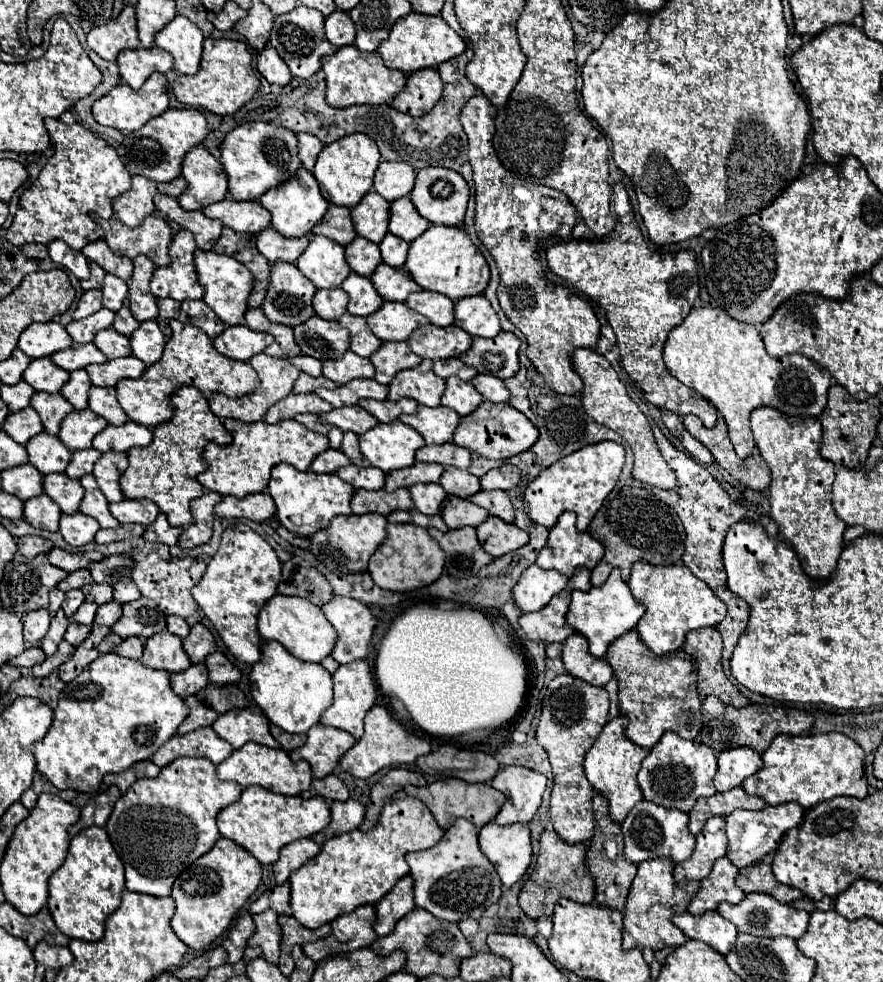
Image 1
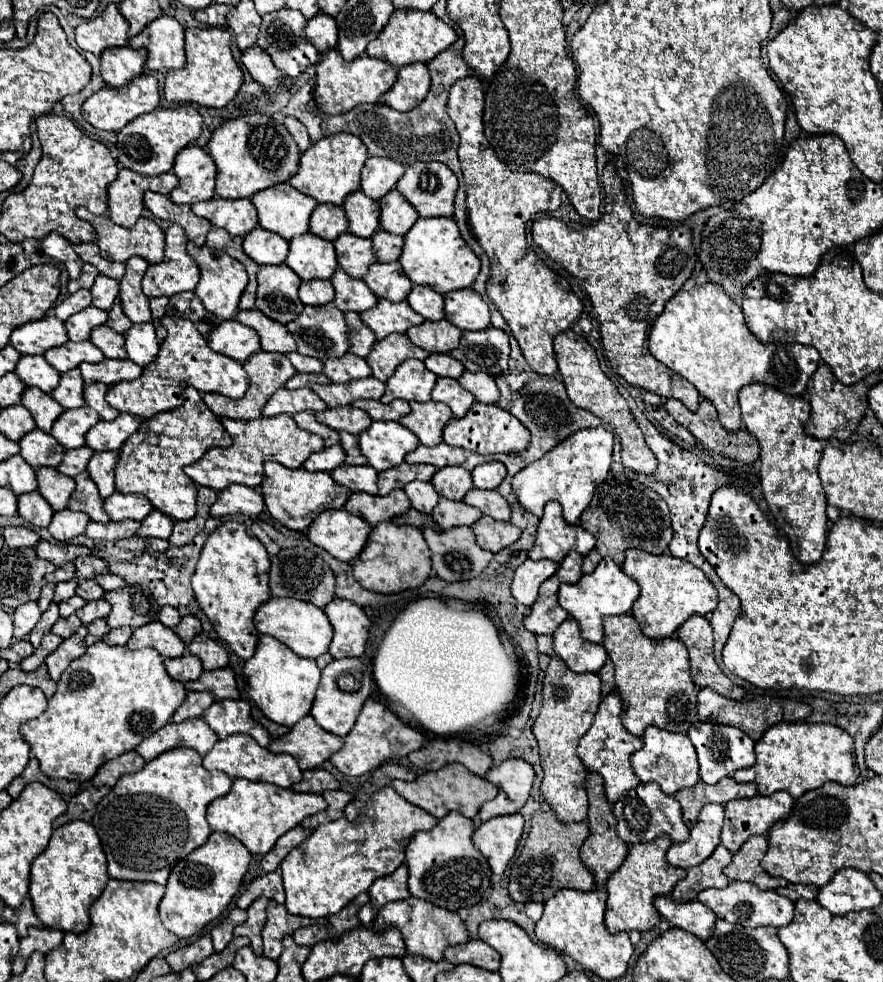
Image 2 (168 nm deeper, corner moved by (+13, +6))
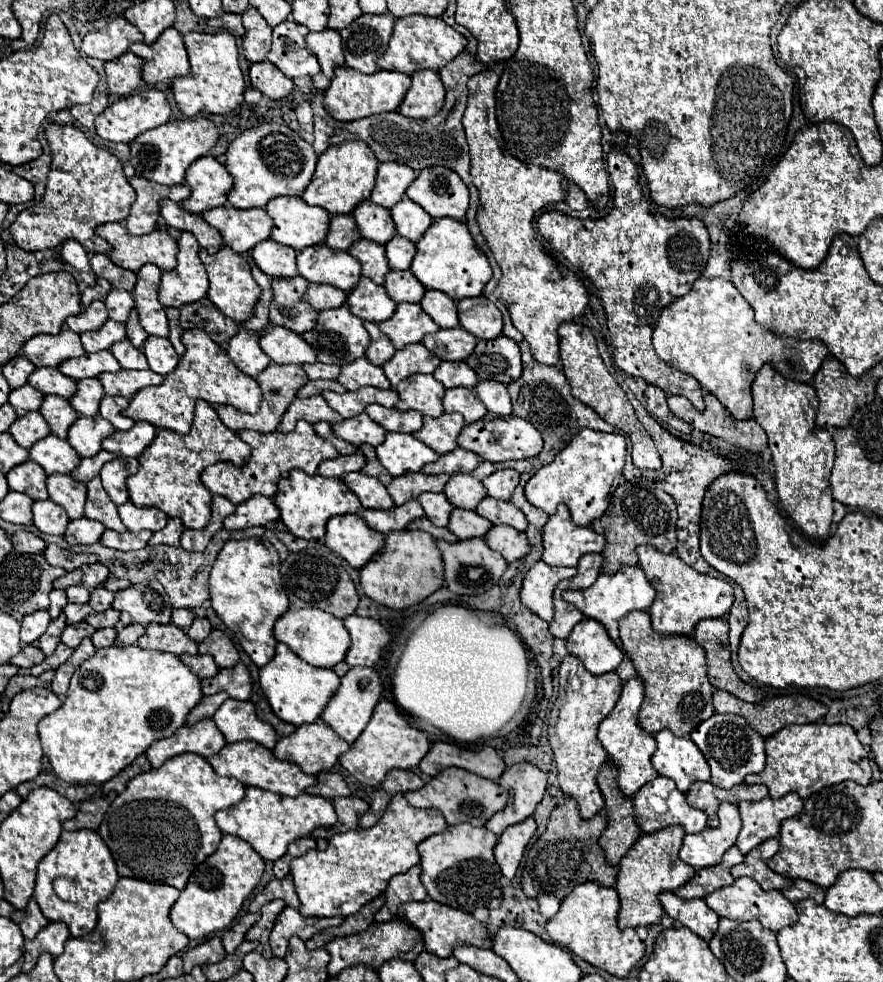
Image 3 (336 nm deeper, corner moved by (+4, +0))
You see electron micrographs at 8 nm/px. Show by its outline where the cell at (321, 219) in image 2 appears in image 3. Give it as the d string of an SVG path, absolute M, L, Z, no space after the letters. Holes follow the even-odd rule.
M332 215L330 217L330 227L328 227L328 237L326 237L326 245L330 249L342 249L348 251L352 243L356 243L360 239L360 231L358 225L354 221L352 215Z

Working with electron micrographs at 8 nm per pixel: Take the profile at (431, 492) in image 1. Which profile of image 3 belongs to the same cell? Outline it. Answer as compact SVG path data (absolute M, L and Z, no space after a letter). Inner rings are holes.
M422 493L418 497L420 505L424 507L426 511L426 517L438 525L438 527L446 527L448 525L448 519L450 519L450 511L452 511L452 505L448 503L448 499L442 495L442 493Z

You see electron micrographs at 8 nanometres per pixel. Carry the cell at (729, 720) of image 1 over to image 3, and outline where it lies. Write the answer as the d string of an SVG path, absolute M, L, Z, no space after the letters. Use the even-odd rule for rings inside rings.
M716 691L712 697L712 703L714 703L716 713L736 713L736 715L744 717L748 721L748 725L752 729L756 729L764 739L768 739L770 735L778 733L782 727L792 725L792 723L820 723L828 711L822 703L818 703L806 695L800 695L800 693L770 697L770 699L762 699L760 703L746 703L726 691Z

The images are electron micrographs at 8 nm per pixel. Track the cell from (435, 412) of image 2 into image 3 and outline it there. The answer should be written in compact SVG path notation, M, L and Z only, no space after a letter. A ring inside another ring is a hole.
M444 413L442 417L424 417L424 425L414 433L416 439L432 447L438 455L456 449L456 437L462 431L466 421L458 413Z

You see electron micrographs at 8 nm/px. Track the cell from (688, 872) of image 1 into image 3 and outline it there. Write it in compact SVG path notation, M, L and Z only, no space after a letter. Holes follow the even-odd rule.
M722 803L718 809L720 825L716 829L706 827L698 835L686 835L680 859L692 865L696 871L720 863L722 855L736 843L738 831L742 827L738 807L732 803Z

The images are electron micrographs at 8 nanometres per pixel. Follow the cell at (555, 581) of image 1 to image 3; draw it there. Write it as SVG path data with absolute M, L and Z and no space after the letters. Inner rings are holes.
M538 561L524 577L522 583L522 603L532 613L550 623L554 615L552 607L552 591L562 579L570 579L576 575L576 567L550 567Z

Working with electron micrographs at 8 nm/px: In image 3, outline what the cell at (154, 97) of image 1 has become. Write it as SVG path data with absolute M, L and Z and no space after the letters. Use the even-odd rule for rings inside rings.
M142 89L130 97L122 97L118 99L116 103L108 105L96 119L94 119L94 125L96 125L96 131L102 139L106 141L120 141L120 143L130 143L134 141L140 133L148 131L148 129L154 129L158 125L164 125L170 117L170 105L168 105L168 99L166 95L160 91L160 89Z

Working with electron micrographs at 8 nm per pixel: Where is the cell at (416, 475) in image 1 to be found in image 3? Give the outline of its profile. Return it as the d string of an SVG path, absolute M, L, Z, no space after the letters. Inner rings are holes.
M406 473L400 477L394 477L388 485L388 493L394 501L394 505L404 505L410 499L416 499L424 491L442 491L448 481L448 475L424 475L424 473Z

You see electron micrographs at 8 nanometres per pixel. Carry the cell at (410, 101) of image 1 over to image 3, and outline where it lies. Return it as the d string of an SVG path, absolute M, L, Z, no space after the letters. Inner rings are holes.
M418 71L412 75L412 85L402 99L398 111L410 119L428 119L444 105L444 87L438 71Z

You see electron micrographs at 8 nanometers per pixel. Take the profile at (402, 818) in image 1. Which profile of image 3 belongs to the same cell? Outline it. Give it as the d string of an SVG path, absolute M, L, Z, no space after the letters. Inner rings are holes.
M402 793L394 795L380 821L370 829L350 829L336 833L324 851L308 851L290 863L294 887L304 917L348 917L362 905L378 897L394 875L418 865L418 843L446 831L448 825L436 809L416 809Z

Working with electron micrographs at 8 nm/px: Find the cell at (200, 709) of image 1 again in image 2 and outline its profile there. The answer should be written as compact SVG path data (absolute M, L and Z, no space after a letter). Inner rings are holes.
M203 691L203 693L187 693L187 699L183 701L183 705L175 711L173 715L173 721L175 723L181 723L185 719L191 719L191 717L201 717L203 711L213 703L213 695L209 691Z

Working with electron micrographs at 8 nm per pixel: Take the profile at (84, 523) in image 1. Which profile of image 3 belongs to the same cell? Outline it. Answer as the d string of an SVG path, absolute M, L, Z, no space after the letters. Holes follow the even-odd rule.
M82 517L82 519L68 523L64 539L68 541L68 545L90 545L90 543L96 543L100 539L104 529L106 527L102 523Z

